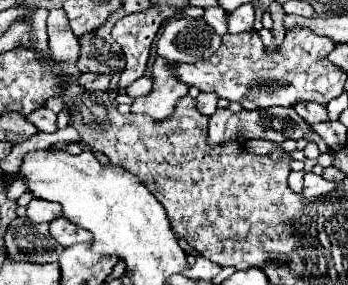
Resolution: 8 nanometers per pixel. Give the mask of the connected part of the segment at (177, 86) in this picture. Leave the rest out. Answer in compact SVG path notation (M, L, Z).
M158 56L152 66L152 78L154 88L150 94L140 96L132 104L132 112L136 114L148 114L154 120L164 120L172 110L178 98L188 94L188 86L180 80L174 80L174 74L170 70L172 62Z

